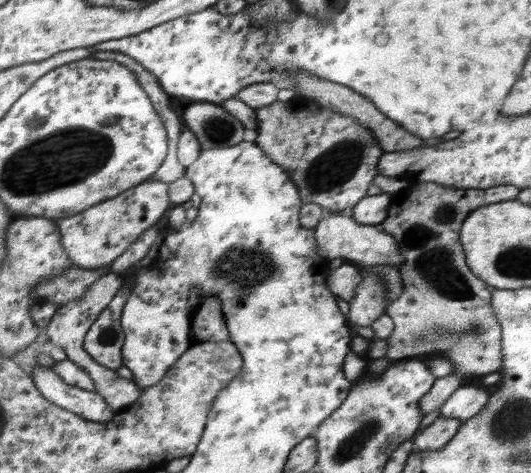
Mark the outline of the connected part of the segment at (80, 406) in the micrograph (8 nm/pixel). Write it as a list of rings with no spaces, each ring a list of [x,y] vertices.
[[[37,363],[31,372],[40,393],[49,399],[49,402],[93,422],[107,422],[117,414],[117,410],[111,408],[100,394],[69,386],[51,369]]]

